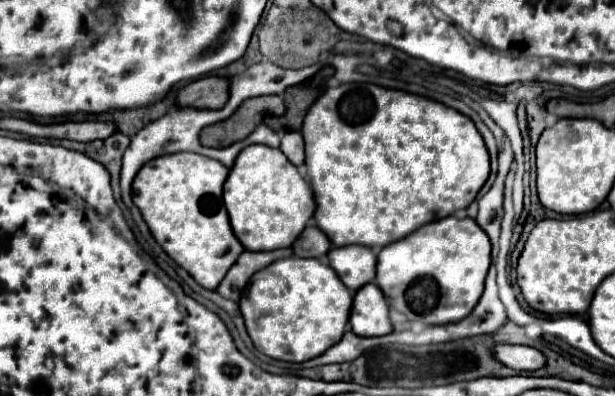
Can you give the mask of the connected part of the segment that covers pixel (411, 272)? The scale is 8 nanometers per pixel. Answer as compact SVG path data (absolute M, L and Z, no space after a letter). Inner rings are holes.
M454 215L430 222L410 236L384 246L378 254L378 286L384 296L394 302L396 310L406 314L408 320L422 320L426 324L450 324L466 318L478 304L484 280L490 268L490 240L486 232L472 218L458 219Z

